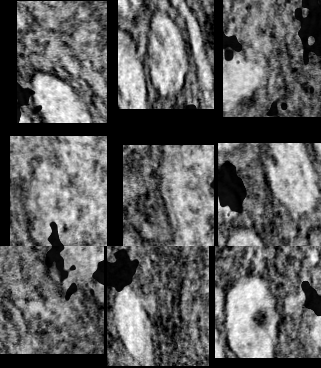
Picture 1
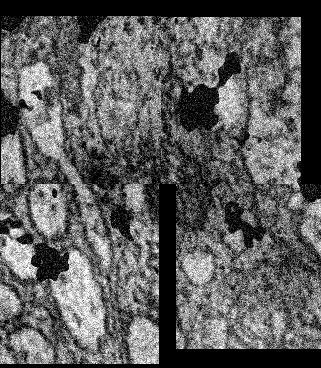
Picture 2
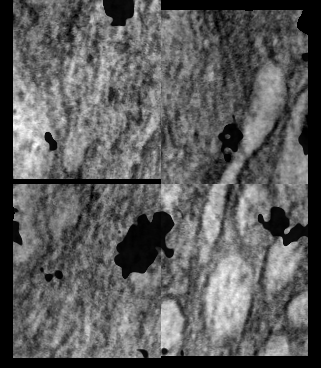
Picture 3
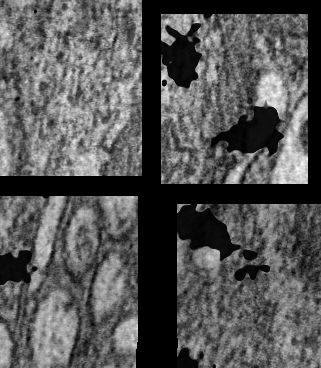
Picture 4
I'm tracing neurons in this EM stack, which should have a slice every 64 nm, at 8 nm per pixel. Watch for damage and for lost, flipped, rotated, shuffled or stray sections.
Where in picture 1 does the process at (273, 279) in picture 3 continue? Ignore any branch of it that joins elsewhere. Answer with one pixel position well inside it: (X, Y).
(124, 73)

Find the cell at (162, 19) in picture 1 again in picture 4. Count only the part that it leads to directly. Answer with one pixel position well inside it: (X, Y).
(80, 238)

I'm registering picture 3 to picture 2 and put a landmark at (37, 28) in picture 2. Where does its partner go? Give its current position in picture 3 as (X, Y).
(268, 27)

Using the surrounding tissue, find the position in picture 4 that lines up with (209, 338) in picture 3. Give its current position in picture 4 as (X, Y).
(36, 365)

